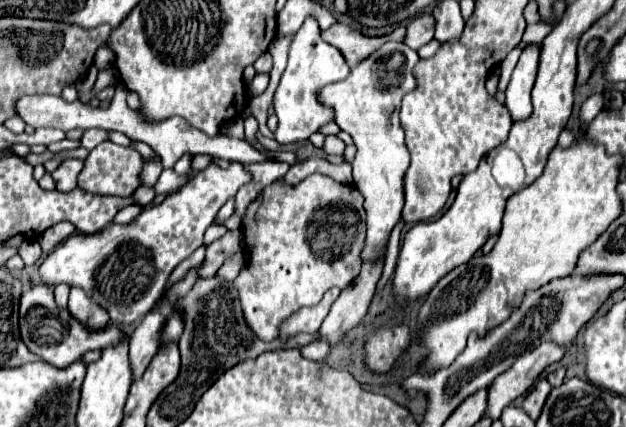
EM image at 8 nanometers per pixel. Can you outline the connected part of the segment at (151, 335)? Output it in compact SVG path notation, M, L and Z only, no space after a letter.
M160 303L152 313L148 313L142 323L130 335L130 369L134 381L146 371L148 363L158 351L158 333L164 325L166 317L170 315L172 307L168 303Z

